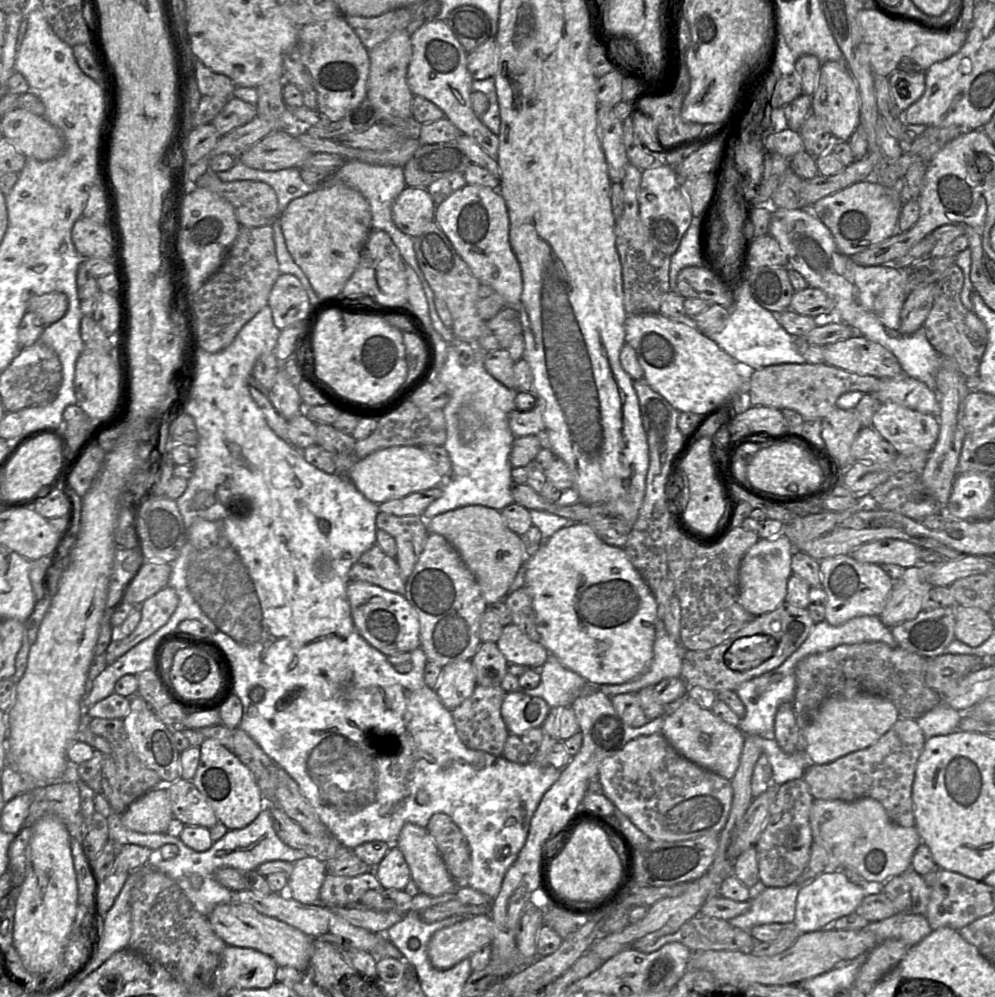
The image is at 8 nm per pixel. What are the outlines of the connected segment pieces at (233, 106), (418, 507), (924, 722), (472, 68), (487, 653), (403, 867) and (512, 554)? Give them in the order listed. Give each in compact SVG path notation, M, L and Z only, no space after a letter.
M231 96L223 109L210 122L217 129L220 137L231 130L250 122L257 116L257 105Z
M442 487L412 493L400 499L389 500L379 505L379 512L396 516L422 516L427 507L440 498L443 494Z
M940 703L931 711L916 720L923 731L926 740L938 735L948 735L958 730L963 712L951 708L946 703Z
M490 37L467 56L467 68L473 80L495 77L498 63L498 46L495 37Z
M482 642L470 661L475 670L476 682L482 686L500 686L504 676L508 673L508 662L494 642Z
M391 845L387 854L375 867L374 874L381 886L389 890L403 890L411 880L409 866L396 845Z
M482 505L463 506L427 520L427 529L429 533L442 535L454 546L475 575L487 605L504 601L526 556L520 536L507 526L499 510Z

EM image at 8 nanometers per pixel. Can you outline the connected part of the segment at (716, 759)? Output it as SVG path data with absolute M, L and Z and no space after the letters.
M685 696L664 720L661 734L683 757L698 766L731 780L739 766L745 734L737 726L716 716L711 710Z

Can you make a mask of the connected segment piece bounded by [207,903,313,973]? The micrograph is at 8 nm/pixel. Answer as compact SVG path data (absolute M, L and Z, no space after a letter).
M240 903L217 905L207 919L214 932L227 945L255 949L273 958L279 967L293 967L300 972L307 972L313 953L313 938L289 924Z

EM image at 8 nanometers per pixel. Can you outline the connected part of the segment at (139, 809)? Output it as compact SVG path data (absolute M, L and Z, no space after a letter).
M166 785L151 789L132 802L120 816L121 823L140 833L165 833L174 818Z

